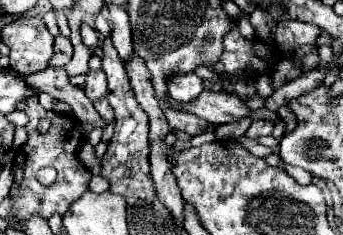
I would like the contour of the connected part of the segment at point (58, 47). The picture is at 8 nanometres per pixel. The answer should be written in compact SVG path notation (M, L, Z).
M57 35L55 37L55 45L53 45L53 57L49 59L49 67L65 67L71 57L73 57L73 45L67 37L61 37Z

